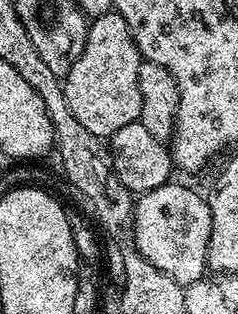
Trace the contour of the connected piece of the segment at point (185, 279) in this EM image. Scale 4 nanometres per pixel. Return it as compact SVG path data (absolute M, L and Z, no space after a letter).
M168 182L156 190L141 193L134 202L132 229L134 228L133 251L139 252L144 259L152 262L156 270L168 274L176 283L189 286L207 275L206 255L208 254L208 238L212 234L212 216L206 205L203 193L193 192L182 184Z

